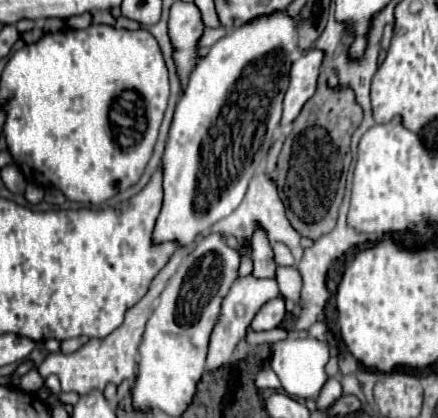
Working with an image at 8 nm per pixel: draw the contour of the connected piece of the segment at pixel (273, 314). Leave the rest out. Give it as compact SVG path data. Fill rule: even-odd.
M275 298L269 300L267 304L261 306L261 310L257 312L257 316L251 322L251 330L271 330L277 328L279 322L285 316L285 302L283 298Z

